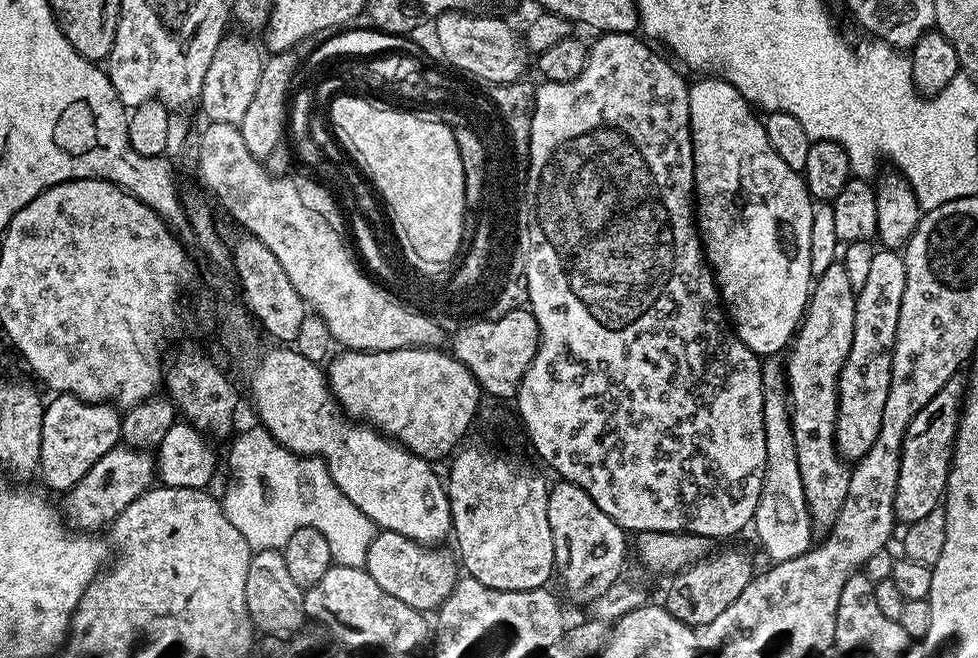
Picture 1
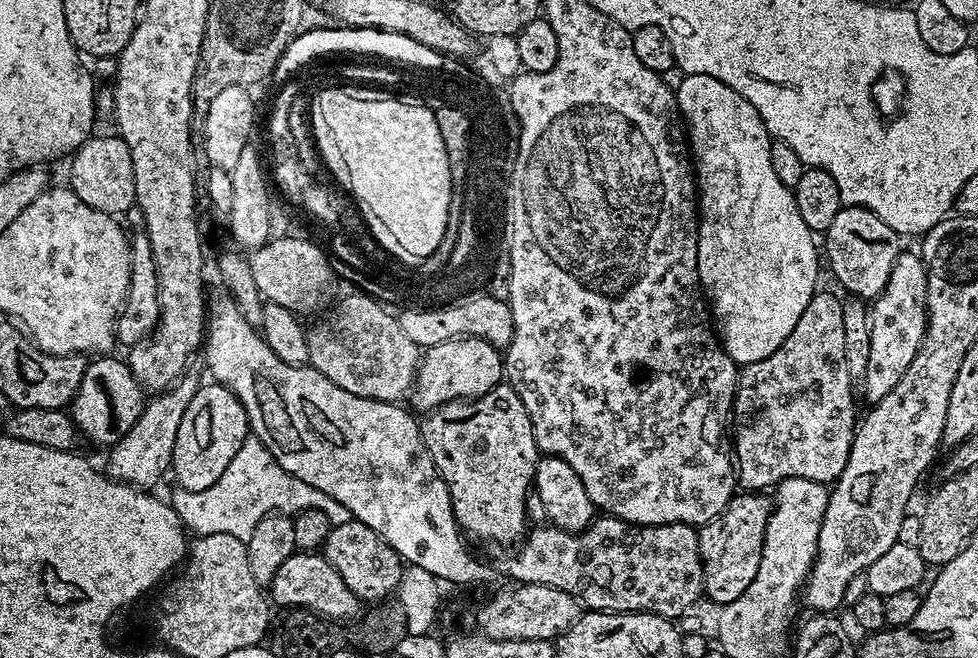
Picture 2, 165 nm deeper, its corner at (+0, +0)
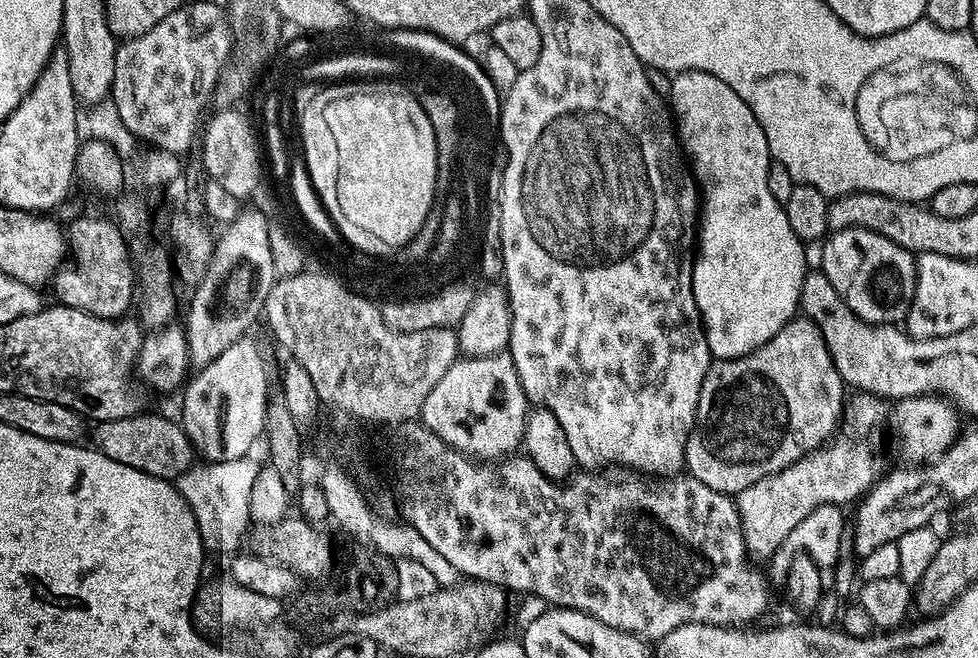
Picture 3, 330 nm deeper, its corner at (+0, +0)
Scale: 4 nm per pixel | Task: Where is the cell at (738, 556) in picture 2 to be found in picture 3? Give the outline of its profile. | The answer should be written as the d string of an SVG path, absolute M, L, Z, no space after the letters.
M856 392L853 397L845 403L836 435L824 447L815 448L811 454L786 466L781 472L764 476L754 482L754 486L746 486L746 490L735 493L742 538L749 557L767 561L812 510L827 504L847 506L851 500L859 501L878 479L876 456L868 439L872 431L882 427L887 420L893 438L900 443L901 454L909 456L912 462L938 459L962 431L961 413L951 400L939 394L895 401L889 416L889 405L879 396Z

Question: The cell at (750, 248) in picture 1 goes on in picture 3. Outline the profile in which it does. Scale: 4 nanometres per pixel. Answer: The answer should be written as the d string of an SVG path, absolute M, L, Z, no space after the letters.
M678 72L671 77L671 80L670 108L674 113L674 127L678 133L678 143L690 161L690 171L698 185L698 196L702 201L698 208L698 247L695 249L692 261L694 302L700 311L706 342L713 357L716 360L736 360L739 356L750 354L754 350L758 350L758 346L770 342L770 338L774 338L774 334L778 334L778 330L782 330L782 326L786 326L786 322L797 315L800 307L800 287L806 275L806 267L804 268L806 244L794 234L790 222L786 219L784 205L776 201L774 194L770 194L770 186L766 186L766 174L770 163L768 143L764 127L758 122L758 118L754 118L750 106L746 106L746 102L742 98L738 98L738 94L734 94L734 90L730 90L730 86L726 86L726 82L722 82L722 78L714 78L714 74Z

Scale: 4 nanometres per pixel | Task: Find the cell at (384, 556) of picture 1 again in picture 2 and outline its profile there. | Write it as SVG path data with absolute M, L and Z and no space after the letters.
M349 518L346 522L333 526L322 554L328 559L330 566L334 566L338 574L342 574L342 582L346 582L346 586L350 586L350 590L354 590L362 602L383 602L397 591L402 569L400 556L361 520Z

